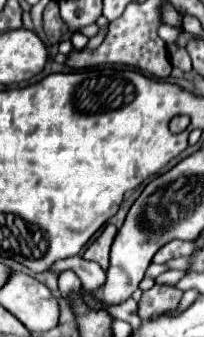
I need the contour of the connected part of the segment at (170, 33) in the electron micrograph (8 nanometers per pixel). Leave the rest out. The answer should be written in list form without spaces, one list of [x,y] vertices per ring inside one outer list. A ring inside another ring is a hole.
[[[160,25],[160,27],[158,27],[158,35],[160,35],[160,39],[162,39],[166,45],[176,43],[176,39],[178,39],[180,33],[182,33],[182,31],[176,29],[176,27],[168,27],[168,25]]]

